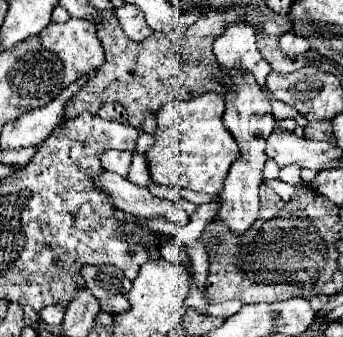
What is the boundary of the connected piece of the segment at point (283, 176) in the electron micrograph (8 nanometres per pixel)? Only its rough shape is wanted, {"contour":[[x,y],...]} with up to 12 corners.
{"contour":[[293,165],[279,171],[279,179],[289,185],[301,183],[301,169]]}

